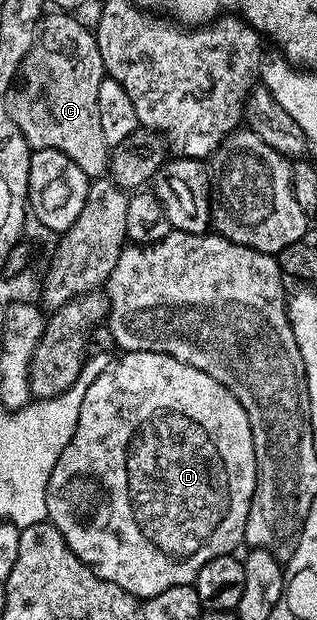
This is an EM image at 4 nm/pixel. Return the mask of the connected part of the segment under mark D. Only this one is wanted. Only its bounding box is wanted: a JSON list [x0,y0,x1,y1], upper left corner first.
[46,351,256,599]

